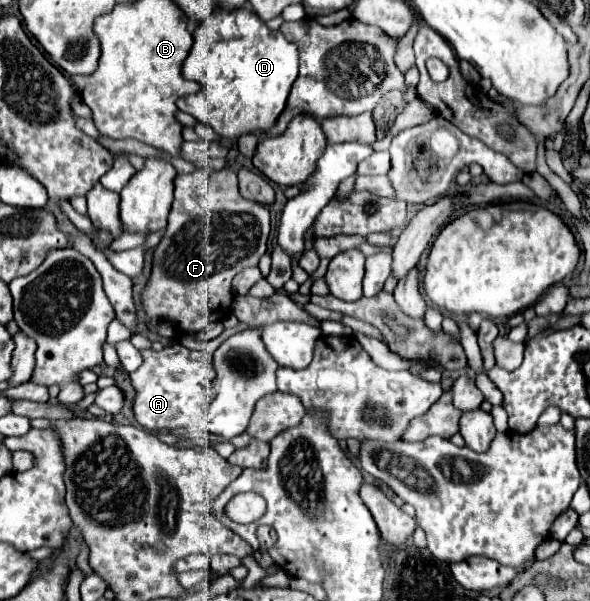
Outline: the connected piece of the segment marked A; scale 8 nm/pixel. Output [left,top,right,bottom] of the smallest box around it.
[130,343,214,431]

